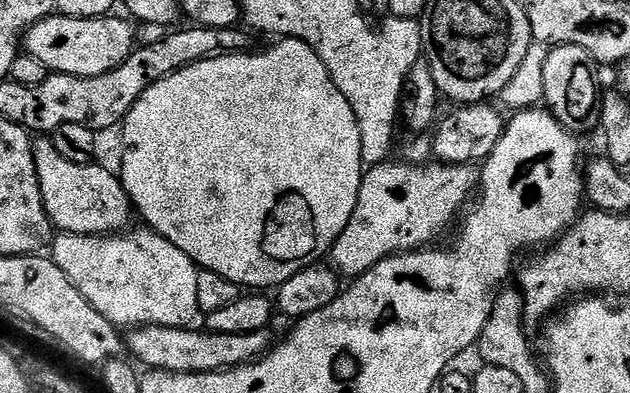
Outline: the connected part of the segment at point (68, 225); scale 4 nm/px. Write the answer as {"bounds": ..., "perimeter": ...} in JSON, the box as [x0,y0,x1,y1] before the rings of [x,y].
{"bounds":[32,135,133,237],"perimeter":[[[40,135],[33,140],[32,154],[34,167],[38,171],[42,203],[46,207],[46,215],[52,221],[53,230],[83,237],[103,237],[125,232],[133,224],[132,200],[128,198],[128,192],[113,170],[111,173],[101,163],[70,163],[70,159],[65,159],[58,152],[58,147],[54,147],[48,135]]]}

